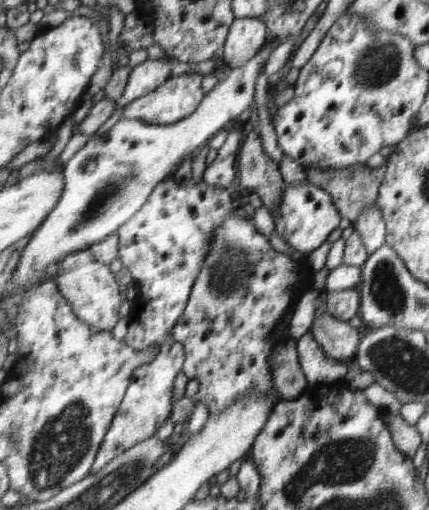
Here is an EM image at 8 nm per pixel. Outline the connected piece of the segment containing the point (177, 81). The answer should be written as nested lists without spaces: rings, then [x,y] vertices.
[[[189,73],[188,76],[172,76],[150,94],[136,98],[125,105],[121,119],[145,120],[148,124],[170,124],[186,119],[197,110],[206,96],[206,92],[201,87],[202,79],[203,76],[199,73]]]

